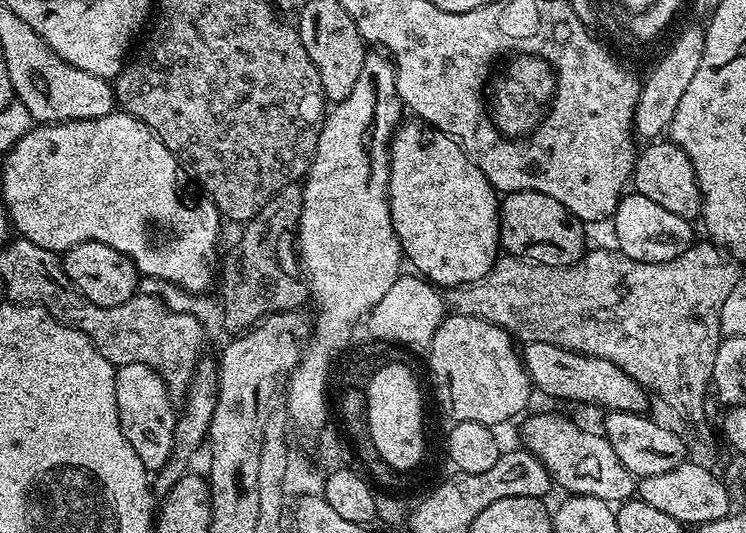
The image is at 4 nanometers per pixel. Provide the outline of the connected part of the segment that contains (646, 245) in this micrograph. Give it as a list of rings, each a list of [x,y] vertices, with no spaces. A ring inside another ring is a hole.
[[[635,190],[621,196],[620,205],[610,217],[611,224],[616,231],[615,247],[626,258],[634,258],[638,262],[670,262],[691,248],[694,243],[693,225],[690,221],[678,214],[670,214],[670,210],[658,206],[658,202],[650,202],[650,198]]]

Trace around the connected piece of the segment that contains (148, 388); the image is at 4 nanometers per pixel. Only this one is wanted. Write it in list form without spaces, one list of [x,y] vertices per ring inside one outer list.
[[[122,364],[116,368],[116,401],[118,402],[118,422],[122,426],[122,434],[126,434],[126,442],[134,446],[134,454],[142,458],[145,468],[155,470],[171,458],[174,446],[174,426],[177,409],[172,409],[172,396],[167,384],[150,366],[141,364]]]

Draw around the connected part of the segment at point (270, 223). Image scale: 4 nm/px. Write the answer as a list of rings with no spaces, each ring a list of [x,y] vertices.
[[[287,184],[254,218],[241,228],[240,245],[224,264],[224,296],[222,309],[225,330],[231,334],[247,332],[258,320],[275,312],[295,312],[309,303],[308,286],[298,259],[296,230],[302,214],[303,187]]]

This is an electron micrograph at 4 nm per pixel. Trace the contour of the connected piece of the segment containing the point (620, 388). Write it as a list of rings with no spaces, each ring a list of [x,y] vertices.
[[[530,342],[522,348],[524,368],[532,380],[533,389],[544,396],[553,396],[556,400],[578,400],[586,404],[601,404],[604,410],[617,412],[647,413],[649,393],[626,374],[614,362],[597,356],[587,356],[562,346],[550,346],[550,342]]]

